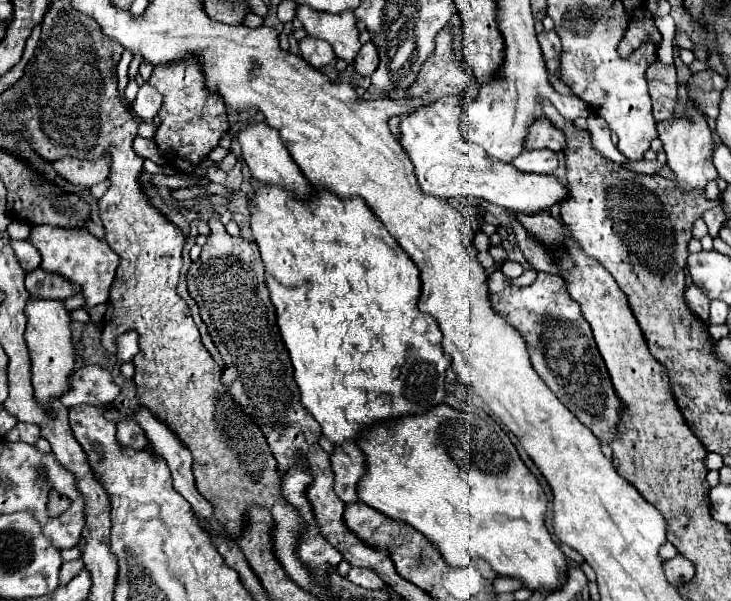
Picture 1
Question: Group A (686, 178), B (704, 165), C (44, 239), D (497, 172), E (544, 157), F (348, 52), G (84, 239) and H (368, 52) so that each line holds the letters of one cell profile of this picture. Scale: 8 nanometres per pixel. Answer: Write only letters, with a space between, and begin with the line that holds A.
A B
C G
D
E
F
H

